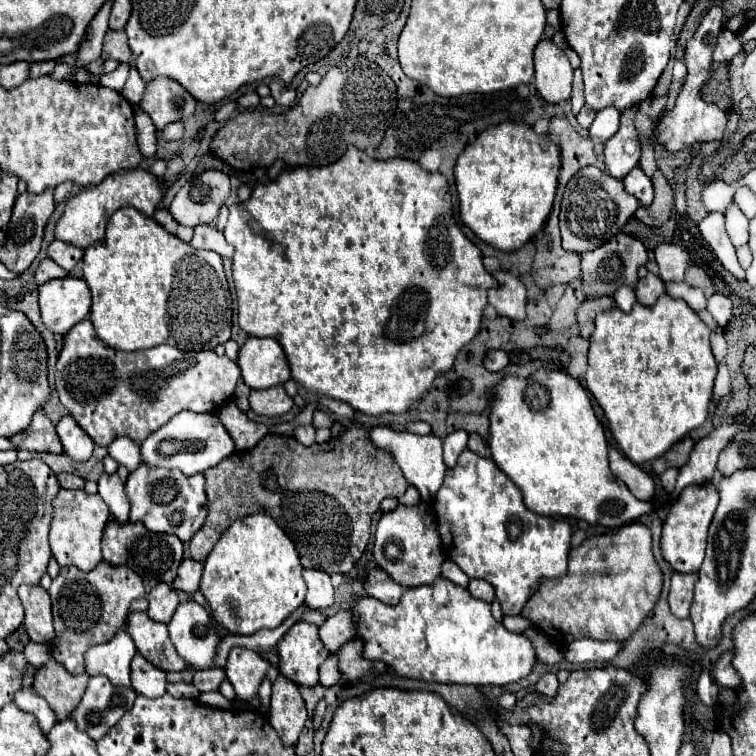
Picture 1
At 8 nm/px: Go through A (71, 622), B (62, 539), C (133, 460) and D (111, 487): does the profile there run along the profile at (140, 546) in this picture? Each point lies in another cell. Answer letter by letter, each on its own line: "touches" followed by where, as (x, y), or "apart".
A: touches (124, 565)
B: touches (102, 539)
C: apart
D: touches (120, 522)

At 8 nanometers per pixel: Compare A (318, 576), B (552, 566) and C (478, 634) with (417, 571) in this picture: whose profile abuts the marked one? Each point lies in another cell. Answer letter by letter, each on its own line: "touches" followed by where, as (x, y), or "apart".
A: apart
B: touches (438, 532)
C: touches (424, 584)

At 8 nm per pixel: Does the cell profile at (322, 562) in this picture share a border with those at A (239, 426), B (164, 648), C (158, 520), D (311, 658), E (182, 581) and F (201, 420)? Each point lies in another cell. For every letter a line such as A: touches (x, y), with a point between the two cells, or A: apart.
A: touches (254, 445)
B: apart
C: touches (207, 507)
D: apart
E: touches (196, 559)
F: touches (219, 462)

